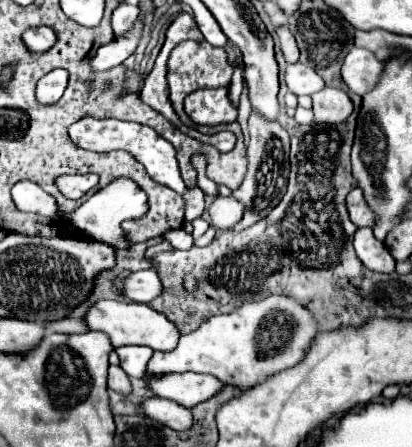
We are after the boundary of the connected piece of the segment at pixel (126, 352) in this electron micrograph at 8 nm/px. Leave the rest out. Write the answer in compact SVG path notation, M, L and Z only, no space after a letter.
M122 346L116 350L120 356L120 364L124 368L124 372L132 378L144 378L146 374L146 364L150 360L150 356L154 354L152 348L146 346Z

